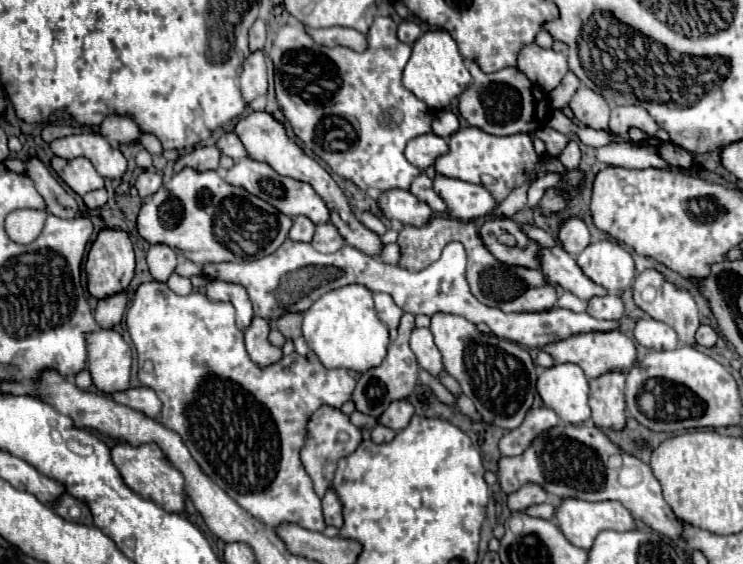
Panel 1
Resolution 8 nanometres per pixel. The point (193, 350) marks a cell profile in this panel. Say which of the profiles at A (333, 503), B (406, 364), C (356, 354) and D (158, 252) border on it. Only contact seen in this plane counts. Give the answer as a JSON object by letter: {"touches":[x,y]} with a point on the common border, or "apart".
{"A":{"touches":[322,512]},"B":{"touches":[354,388]},"C":{"touches":[334,368]},"D":{"touches":[159,281]}}

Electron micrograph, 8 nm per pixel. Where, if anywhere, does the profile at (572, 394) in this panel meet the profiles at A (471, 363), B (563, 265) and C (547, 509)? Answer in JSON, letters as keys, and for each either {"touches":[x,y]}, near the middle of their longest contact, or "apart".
{"A":{"touches":[536,381]},"B":"apart","C":"apart"}

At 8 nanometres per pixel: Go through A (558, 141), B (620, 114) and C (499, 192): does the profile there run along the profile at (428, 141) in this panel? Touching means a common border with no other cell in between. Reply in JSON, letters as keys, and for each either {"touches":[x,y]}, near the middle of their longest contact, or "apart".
{"A":"apart","B":"apart","C":{"touches":[442,154]}}

